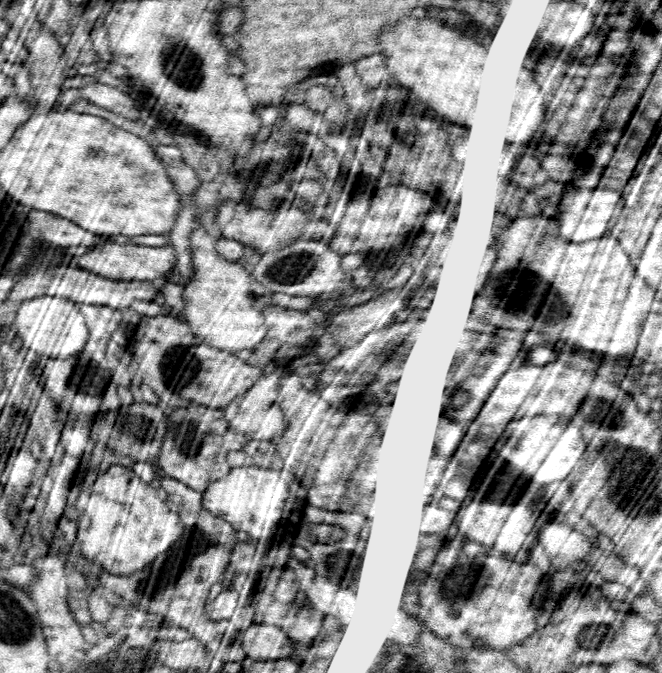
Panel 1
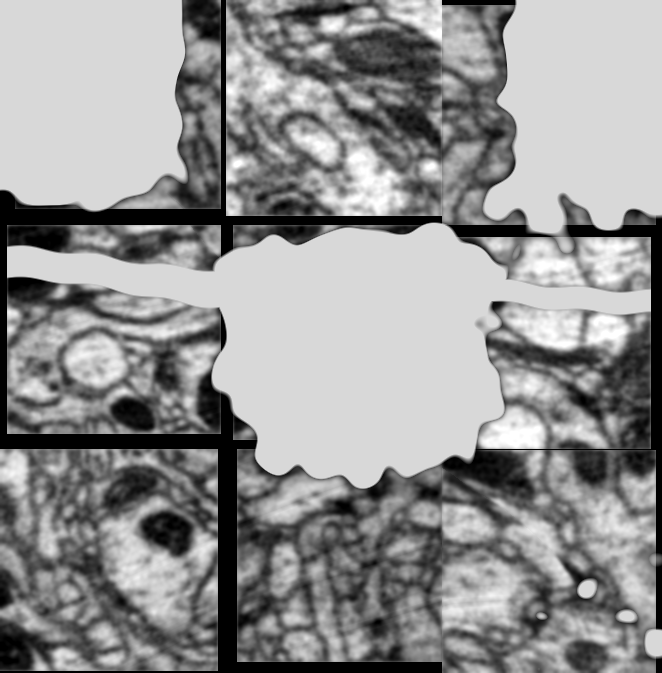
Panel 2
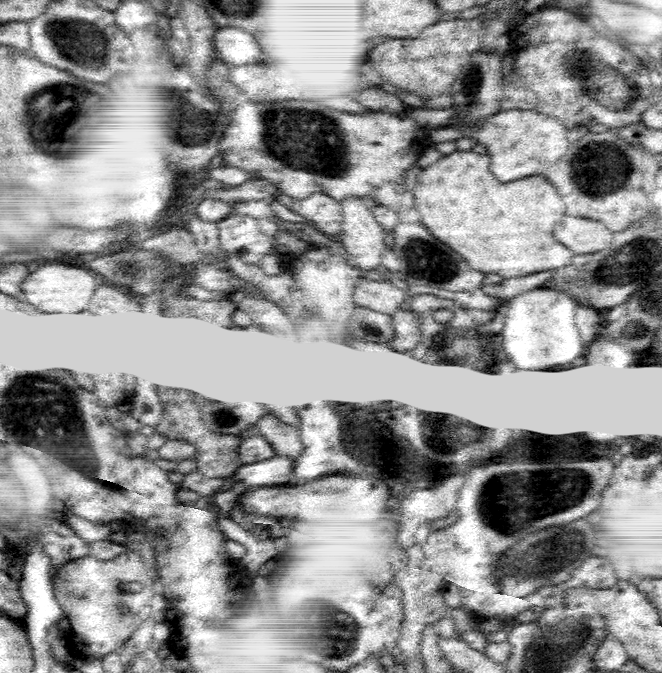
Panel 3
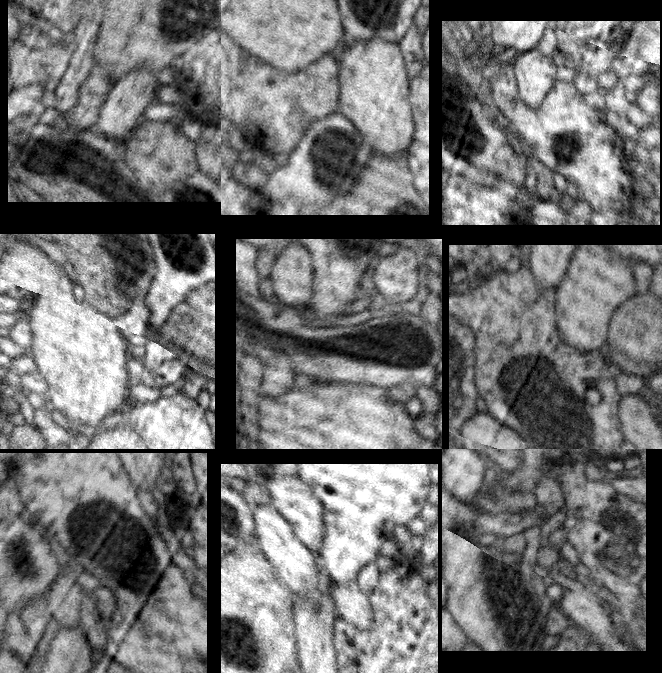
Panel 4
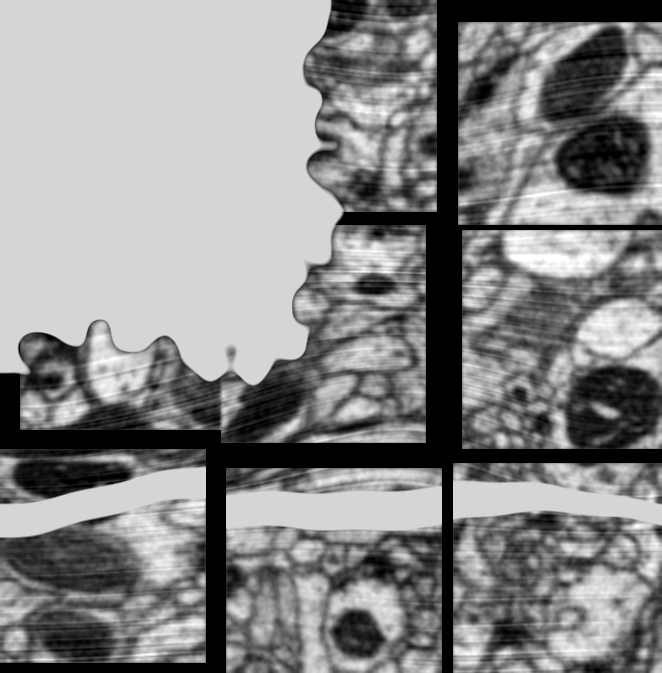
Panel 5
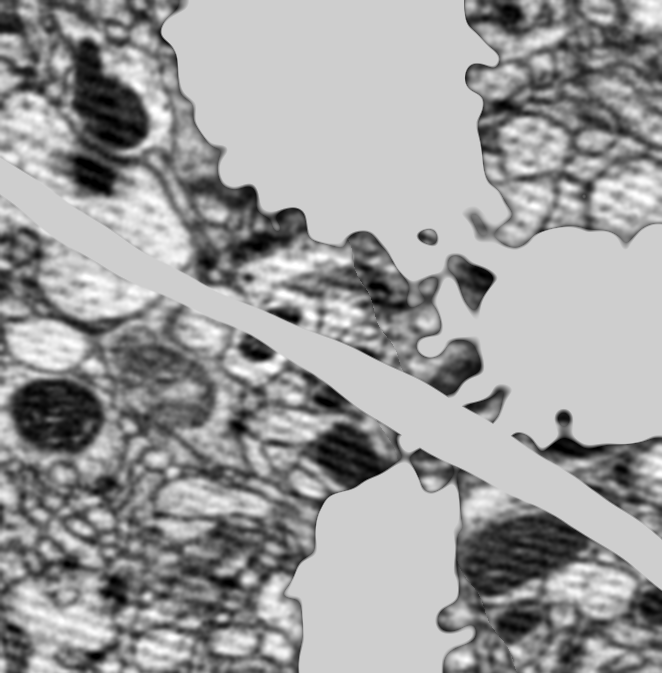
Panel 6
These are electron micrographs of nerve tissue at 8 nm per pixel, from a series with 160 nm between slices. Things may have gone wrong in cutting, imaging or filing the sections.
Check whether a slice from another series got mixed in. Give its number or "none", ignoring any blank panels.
4

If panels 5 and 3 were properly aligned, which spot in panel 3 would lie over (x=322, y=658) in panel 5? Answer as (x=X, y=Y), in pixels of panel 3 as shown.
(x=363, y=652)

